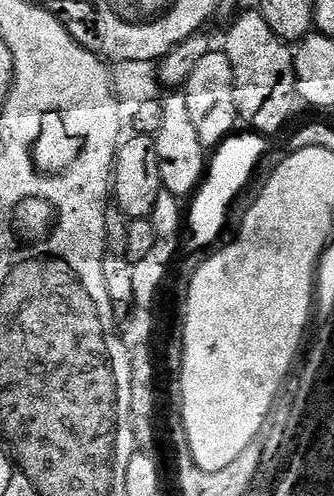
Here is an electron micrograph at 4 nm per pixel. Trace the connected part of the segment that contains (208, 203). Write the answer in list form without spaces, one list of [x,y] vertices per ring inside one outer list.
[[[251,130],[243,131],[227,136],[211,153],[206,175],[191,197],[192,209],[189,212],[187,209],[186,212],[186,232],[189,232],[188,240],[186,236],[186,244],[192,248],[213,247],[211,244],[224,232],[224,223],[228,220],[228,207],[235,202],[236,195],[247,186],[252,171],[259,166],[260,159],[268,152],[267,135]]]

